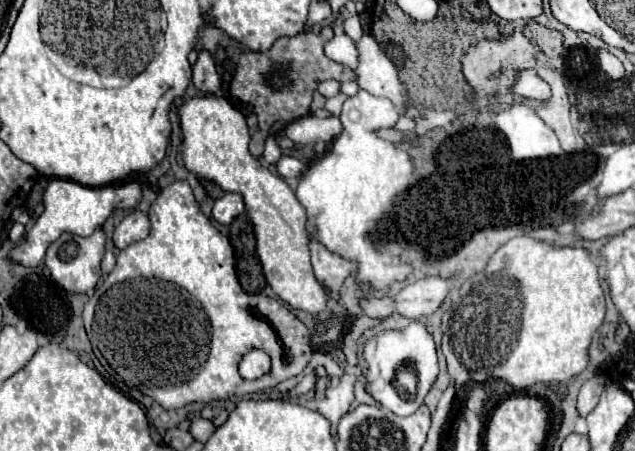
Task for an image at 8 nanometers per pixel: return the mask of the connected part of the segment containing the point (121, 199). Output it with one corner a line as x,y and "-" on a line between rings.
51,178
49,186
43,194
45,210
37,218
37,222
31,230
37,234
37,240
41,240
41,242
47,240
47,246
49,246
49,242
55,242
63,232
77,234
77,236
91,236
97,228
101,228
105,224
105,220
113,214
113,210
117,210
117,208
133,210
133,208
137,208
141,198
143,198
143,192
141,192
141,182
137,178
131,178
121,184
99,186
99,188
83,186
79,182
65,180
65,178

